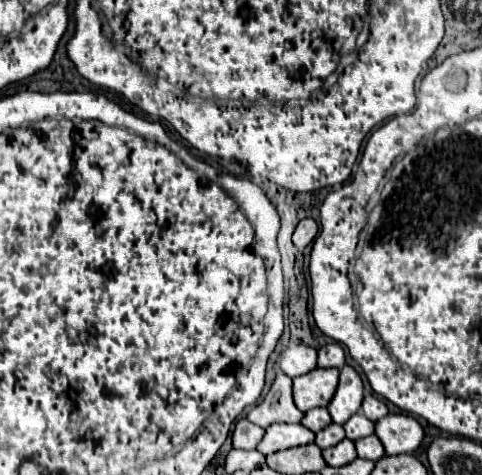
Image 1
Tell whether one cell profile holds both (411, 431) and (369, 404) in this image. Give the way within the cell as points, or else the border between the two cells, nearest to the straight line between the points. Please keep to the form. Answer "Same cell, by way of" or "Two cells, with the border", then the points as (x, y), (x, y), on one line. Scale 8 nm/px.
Two cells, with the border (374, 423), (376, 422), (376, 420), (384, 418), (384, 416), (388, 415), (389, 413)

